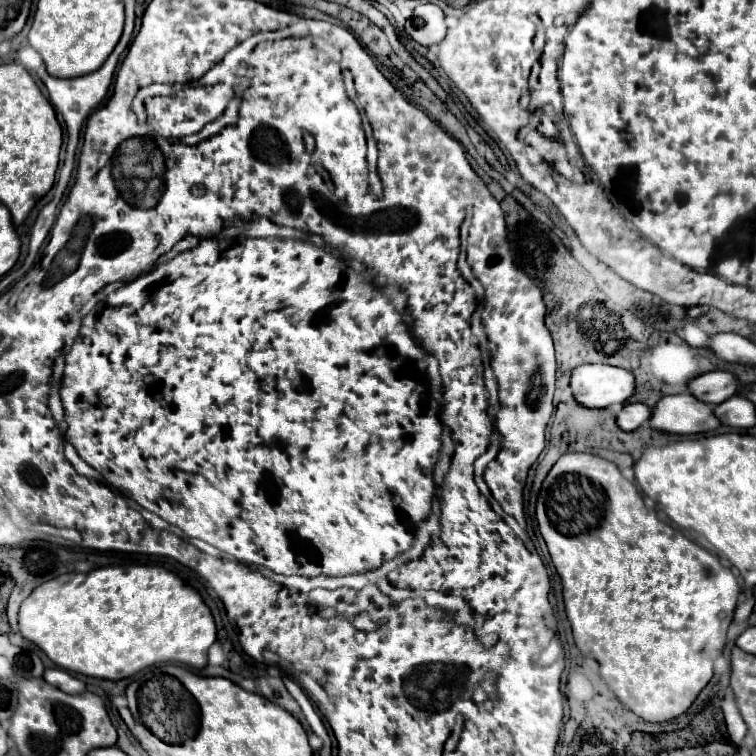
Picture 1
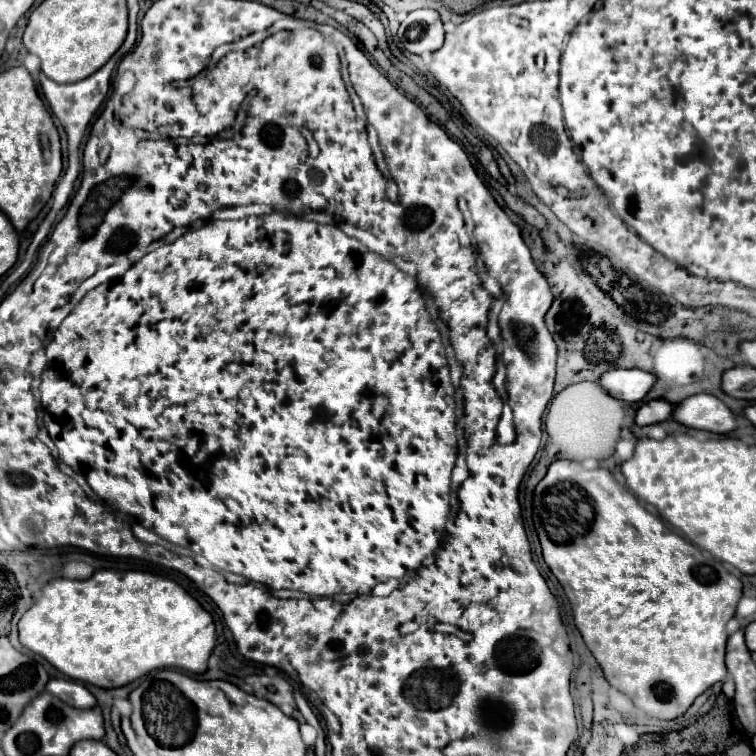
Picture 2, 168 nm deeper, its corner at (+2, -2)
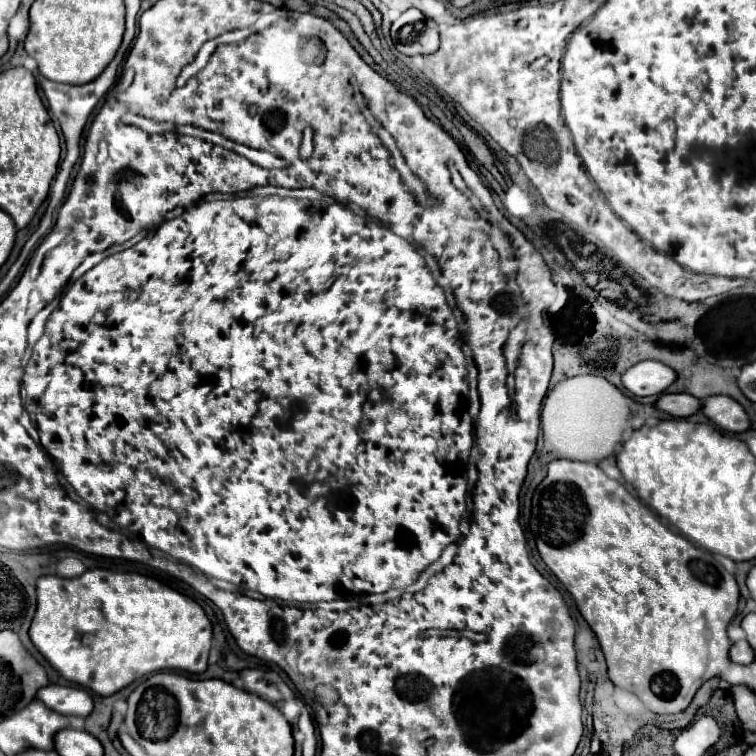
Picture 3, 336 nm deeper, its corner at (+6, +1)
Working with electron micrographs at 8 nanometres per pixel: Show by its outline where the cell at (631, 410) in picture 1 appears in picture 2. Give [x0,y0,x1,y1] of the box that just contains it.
[635,400,675,426]

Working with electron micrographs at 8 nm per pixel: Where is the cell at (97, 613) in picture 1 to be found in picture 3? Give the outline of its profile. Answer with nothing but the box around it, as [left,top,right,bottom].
[29,569,213,697]

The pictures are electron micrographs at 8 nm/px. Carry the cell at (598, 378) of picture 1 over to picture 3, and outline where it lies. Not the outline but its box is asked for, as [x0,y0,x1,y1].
[623,361,677,395]

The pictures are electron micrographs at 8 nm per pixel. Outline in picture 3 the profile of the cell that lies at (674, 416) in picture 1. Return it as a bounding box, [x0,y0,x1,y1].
[701,395,751,433]

